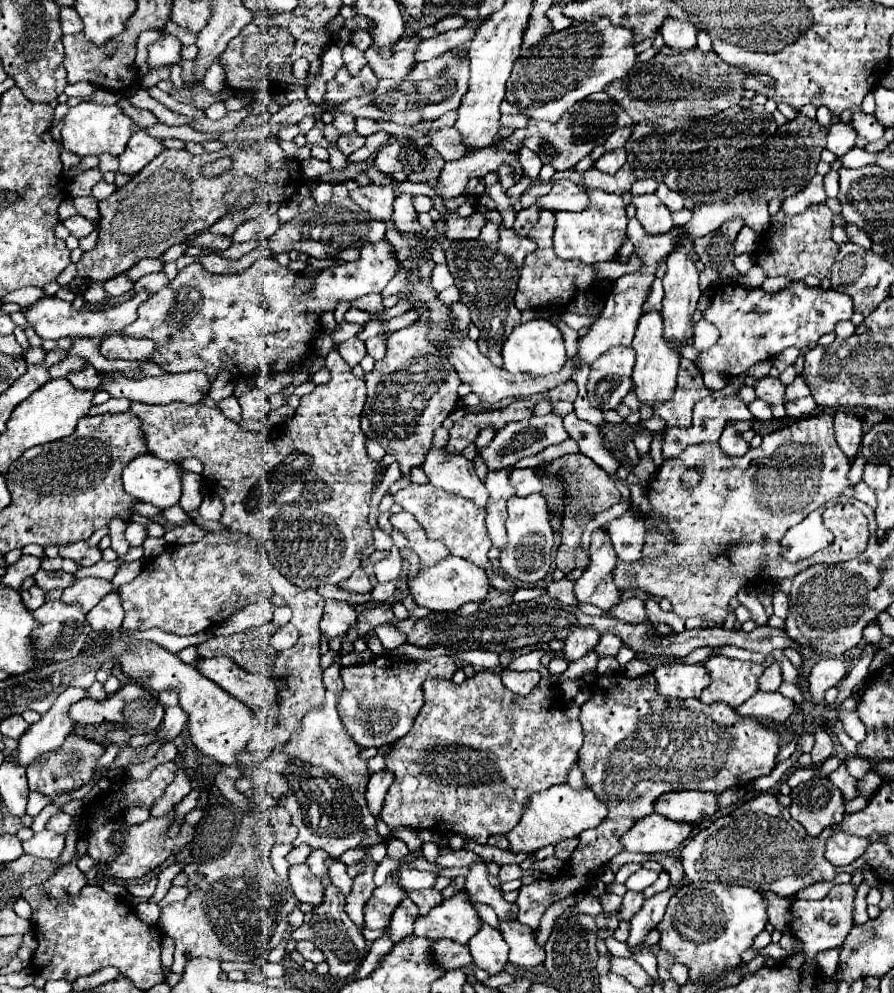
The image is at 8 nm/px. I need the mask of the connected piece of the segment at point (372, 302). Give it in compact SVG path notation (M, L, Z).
M365 295L365 297L361 297L361 299L355 299L351 305L357 307L357 309L361 309L361 311L365 311L365 313L369 313L369 315L371 315L373 319L377 319L379 323L385 321L385 319L383 319L385 307L383 307L383 303L381 303L381 295Z

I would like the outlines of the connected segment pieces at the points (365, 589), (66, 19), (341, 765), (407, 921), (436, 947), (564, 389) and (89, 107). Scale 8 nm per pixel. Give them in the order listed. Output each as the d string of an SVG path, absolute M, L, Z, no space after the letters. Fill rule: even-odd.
M357 569L347 581L339 583L339 589L349 591L349 593L369 593L373 589L371 579L367 577L367 573L363 569Z
M61 7L59 19L61 19L63 33L79 33L81 31L81 19L73 7Z
M335 657L331 667L323 671L327 693L321 709L311 709L301 719L301 729L295 731L281 749L273 749L269 755L237 755L241 775L251 779L253 787L271 793L273 799L291 813L291 823L299 831L293 847L305 843L311 849L323 849L329 857L383 841L375 831L375 817L365 801L365 789L369 783L367 775L371 775L367 759L361 757L361 747L349 737L337 713L337 703L343 693L339 669L341 659Z
M405 897L405 899L397 905L397 909L393 911L391 925L389 925L389 927L391 927L389 935L391 935L391 941L393 941L393 943L403 941L403 939L413 931L413 923L415 923L417 915L419 915L419 911L417 911L415 903L413 903L409 897Z
M437 939L431 947L431 961L443 971L451 971L469 965L473 959L467 945L453 943L451 939Z
M567 381L555 389L549 391L549 399L551 401L559 401L559 399L565 399L565 401L575 401L577 397L577 385L575 381Z
M81 101L69 107L69 113L63 117L61 137L65 149L79 157L101 155L101 153L119 155L119 151L125 149L125 143L129 141L131 129L133 129L131 117L127 117L117 105L99 105L93 101Z

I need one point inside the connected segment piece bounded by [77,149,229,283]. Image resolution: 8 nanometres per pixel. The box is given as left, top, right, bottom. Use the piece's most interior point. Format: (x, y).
(170, 200)

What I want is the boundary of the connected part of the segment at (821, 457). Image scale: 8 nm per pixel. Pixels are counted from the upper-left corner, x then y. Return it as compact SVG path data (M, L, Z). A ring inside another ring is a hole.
M819 413L801 419L791 427L769 433L763 437L763 443L757 449L751 447L743 457L725 455L717 447L717 443L689 445L679 457L667 459L659 467L657 477L649 481L647 499L651 503L653 527L647 531L645 545L641 551L643 557L641 561L637 561L637 571L635 571L637 589L641 589L647 595L667 597L673 603L673 611L683 619L701 615L721 625L725 621L729 601L741 589L745 589L745 583L747 587L755 585L757 581L775 583L777 579L795 577L799 571L815 563L841 563L857 557L867 547L867 539L871 533L867 529L867 517L853 503L837 503L831 505L829 511L825 511L823 523L835 535L835 541L827 549L797 563L789 563L777 555L779 539L789 527L803 521L813 509L841 497L841 493L851 485L847 477L849 471L851 471L851 461L837 447L837 441L833 437L831 413ZM691 467L699 469L701 475L697 487L683 485L683 473ZM661 517L667 521L671 535L677 539L677 543L671 541L669 547L663 547L663 531L659 529Z

